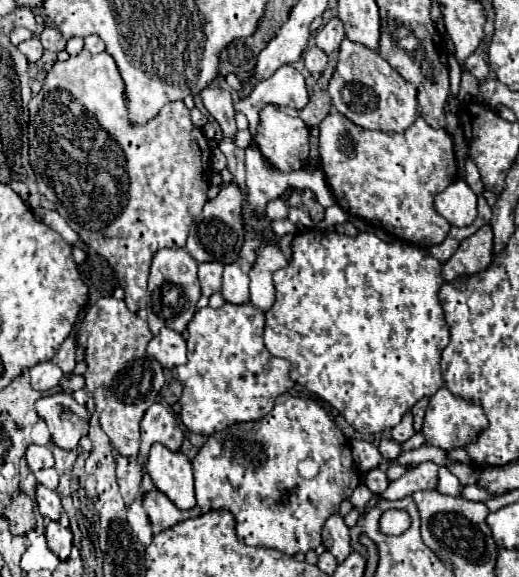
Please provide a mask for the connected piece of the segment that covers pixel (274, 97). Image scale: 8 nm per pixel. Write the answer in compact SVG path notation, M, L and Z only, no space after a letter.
M285 65L279 67L269 79L261 81L249 97L241 99L237 103L237 111L241 111L249 119L251 129L251 144L257 147L255 135L259 123L259 111L265 105L279 105L279 107L291 107L291 109L303 109L309 101L307 85L303 75L293 67Z

